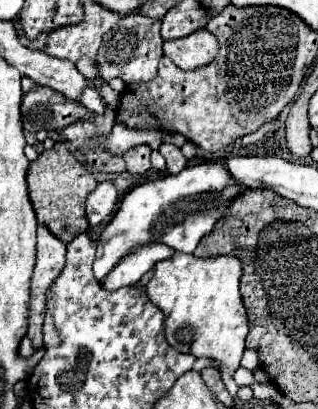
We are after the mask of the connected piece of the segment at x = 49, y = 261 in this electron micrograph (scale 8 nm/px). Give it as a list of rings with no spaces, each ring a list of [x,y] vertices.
[[[43,224],[37,228],[37,262],[31,276],[31,300],[29,300],[29,328],[27,336],[35,346],[35,352],[41,350],[43,336],[43,314],[45,314],[45,290],[55,280],[55,276],[65,266],[65,244],[51,234]]]

